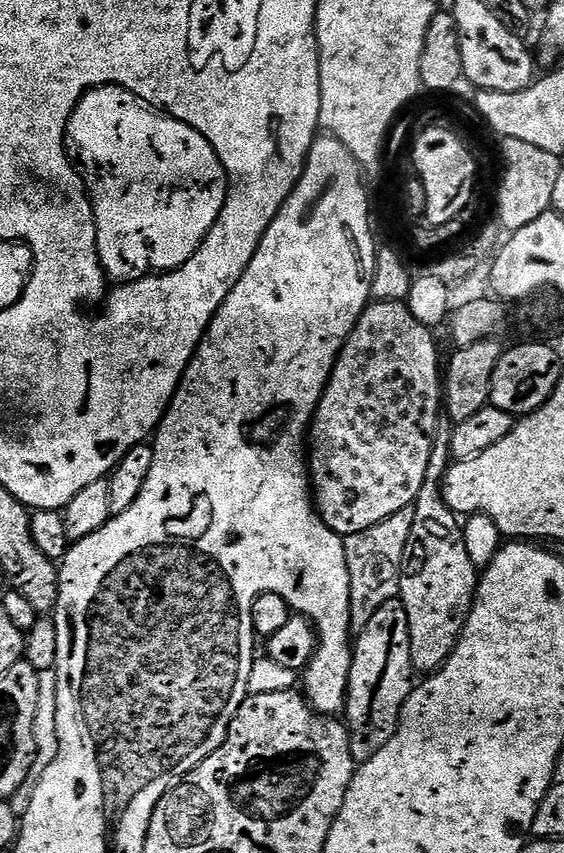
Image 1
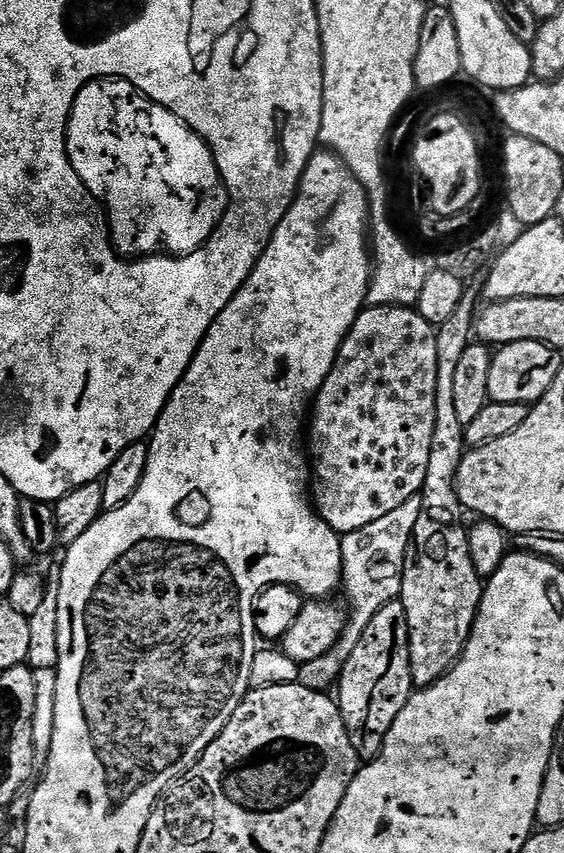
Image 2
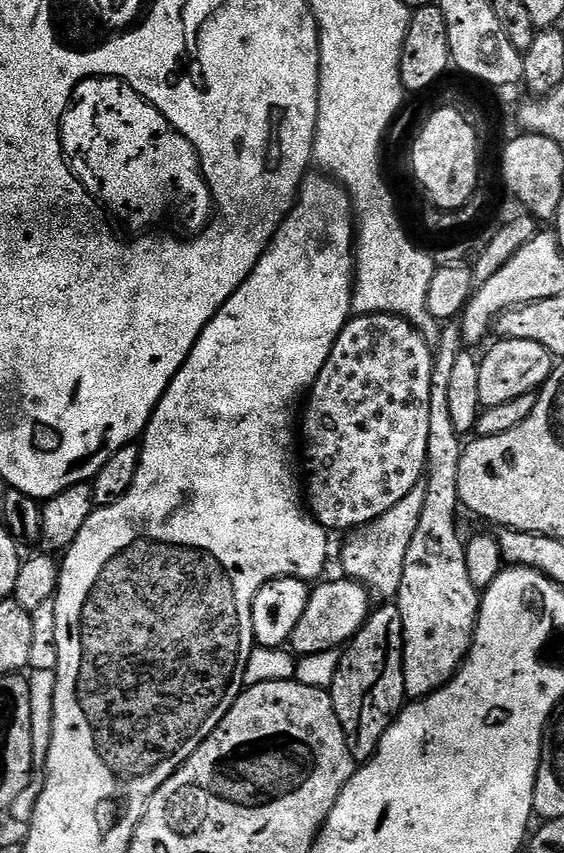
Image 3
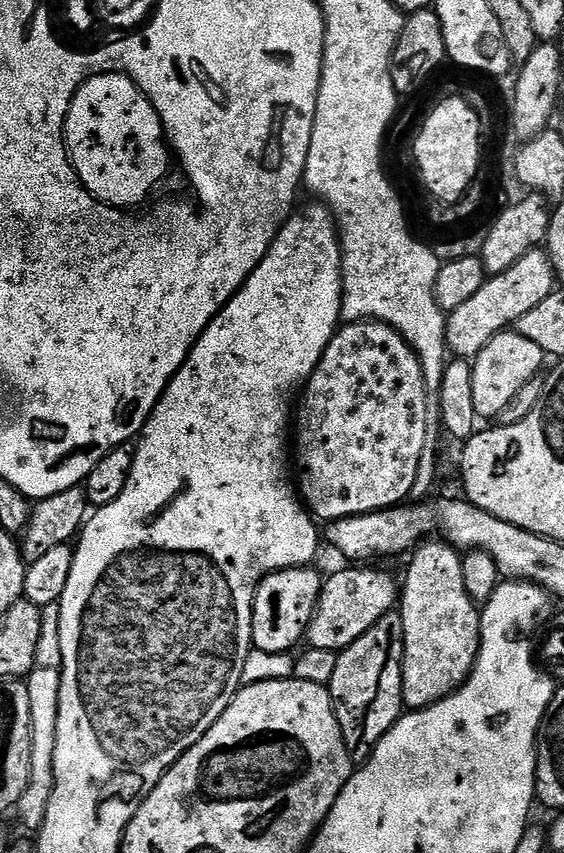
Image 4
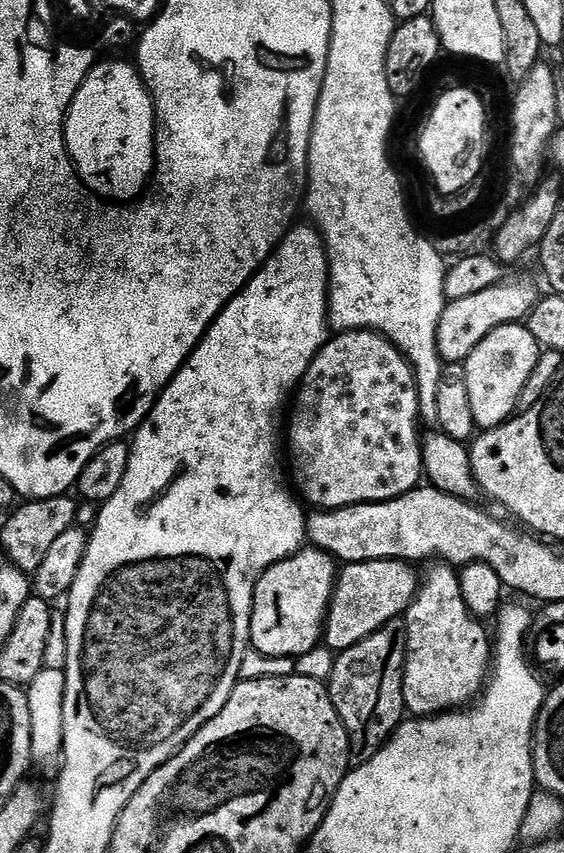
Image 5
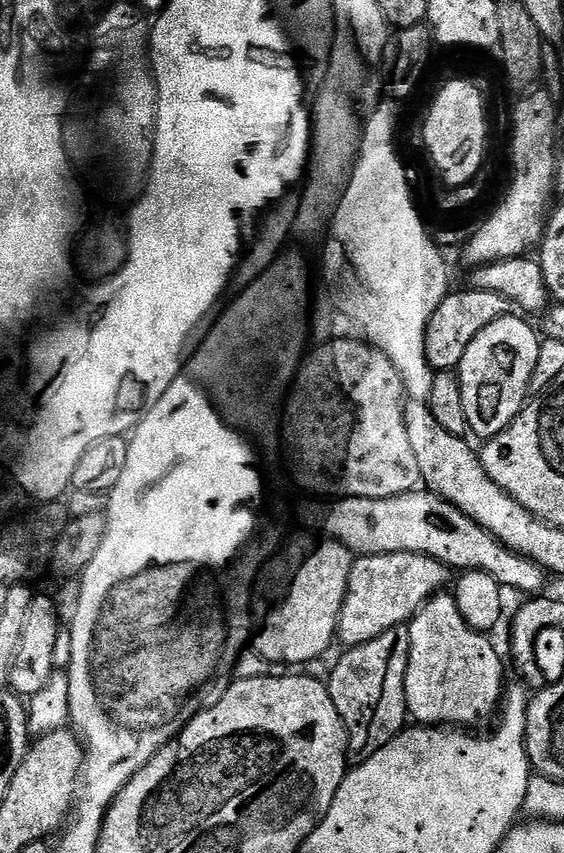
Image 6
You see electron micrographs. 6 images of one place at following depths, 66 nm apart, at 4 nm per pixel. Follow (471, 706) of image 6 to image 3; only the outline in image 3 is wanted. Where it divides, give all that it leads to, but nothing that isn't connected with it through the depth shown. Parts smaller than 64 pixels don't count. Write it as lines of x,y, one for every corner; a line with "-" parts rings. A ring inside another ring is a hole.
445,323
432,358
430,438
426,438
428,493
418,528
406,550
398,593
404,631
404,695
412,700
421,700
452,680
472,648
476,620
480,617
482,596
474,582
470,582
470,574
466,571
465,541
456,533
458,462
464,453
464,444
462,433
454,430
448,390
454,358
458,358
464,347
459,323

